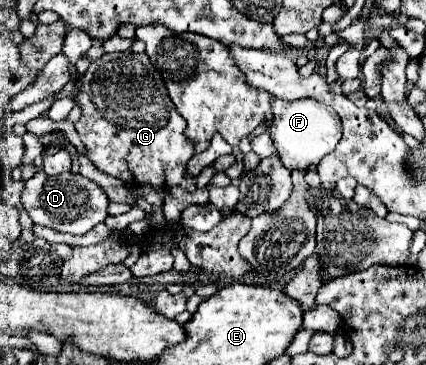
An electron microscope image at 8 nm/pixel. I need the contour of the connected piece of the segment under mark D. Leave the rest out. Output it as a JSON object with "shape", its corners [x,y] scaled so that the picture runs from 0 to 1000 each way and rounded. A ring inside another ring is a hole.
{"shape":[[[87,468],[73,490],[59,496],[49,551],[82,616],[120,622],[129,633],[167,638],[167,644],[200,644],[204,633],[218,627],[218,616],[242,611],[256,595],[256,578],[251,578],[256,545],[246,523],[214,490],[167,468],[138,474],[129,485],[115,485],[101,468]]]}

